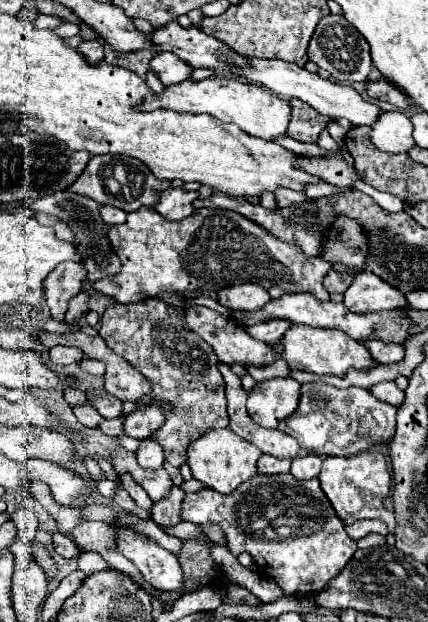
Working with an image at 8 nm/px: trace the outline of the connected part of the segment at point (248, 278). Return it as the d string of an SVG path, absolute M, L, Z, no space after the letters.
M142 207L134 213L130 213L126 223L110 225L106 231L106 237L110 241L110 247L118 255L122 269L120 269L120 273L116 273L112 277L94 281L92 289L112 297L116 303L136 303L142 299L156 297L158 293L174 293L174 291L180 291L180 293L202 291L202 289L216 291L226 285L238 285L238 283L256 283L256 285L262 285L264 289L278 285L286 293L310 291L320 301L330 301L330 295L322 285L326 273L330 271L330 263L326 263L320 257L312 257L312 259L304 257L300 247L288 245L288 243L272 237L260 225L248 221L246 217L242 217L234 211L196 209L190 217L182 219L182 221L166 221L152 207Z

